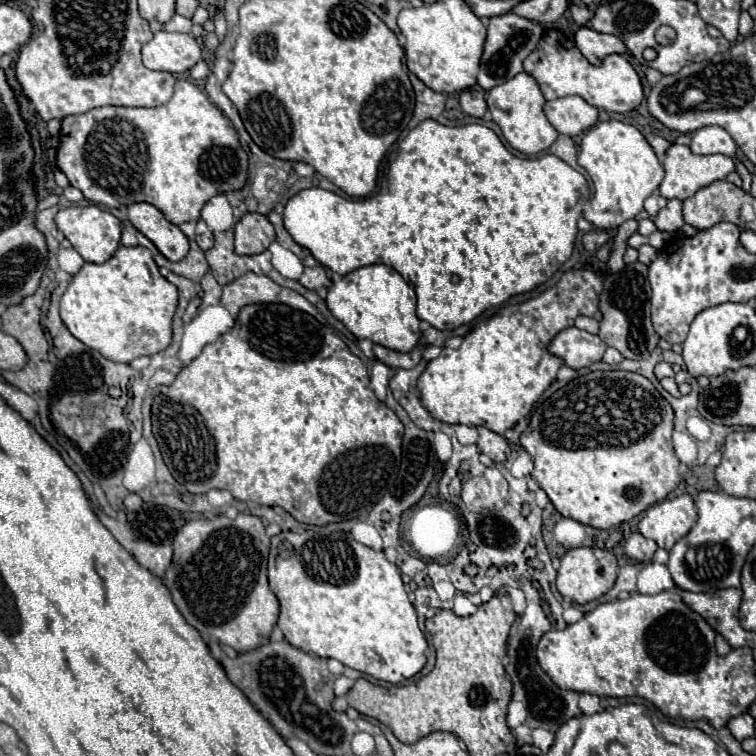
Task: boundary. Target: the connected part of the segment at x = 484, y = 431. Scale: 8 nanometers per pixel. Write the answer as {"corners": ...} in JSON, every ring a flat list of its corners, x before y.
{"corners":[[477,427,477,431,479,431,477,449,479,449,481,453,489,455,495,463,501,463,501,461,505,461,505,459,509,457,511,449,509,449,507,441,505,441,501,435,493,433,493,431,487,429,487,427]]}

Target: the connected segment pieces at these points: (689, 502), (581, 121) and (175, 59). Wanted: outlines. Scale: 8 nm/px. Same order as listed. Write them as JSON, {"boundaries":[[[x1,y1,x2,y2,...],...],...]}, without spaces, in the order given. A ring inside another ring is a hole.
{"boundaries":[[[683,493,675,499,665,499,651,505,639,521,639,533,653,539,665,551,671,551,671,547,689,533,695,521,697,509,693,497]],[[561,97,547,101,543,111,549,123,567,137,577,137,597,123,597,109,581,97]],[[159,31,143,45,143,65,151,71,185,73,199,59,203,59,201,47,187,33]]]}

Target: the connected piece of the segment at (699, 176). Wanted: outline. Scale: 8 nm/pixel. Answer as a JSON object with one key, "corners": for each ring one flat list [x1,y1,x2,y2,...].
{"corners":[[673,143,663,157,663,167,665,167,665,179,659,185,659,195,665,199,687,199,695,195,701,187,707,187,713,181,725,179,731,171,735,171,735,163,727,155,695,155,691,153,689,147]]}

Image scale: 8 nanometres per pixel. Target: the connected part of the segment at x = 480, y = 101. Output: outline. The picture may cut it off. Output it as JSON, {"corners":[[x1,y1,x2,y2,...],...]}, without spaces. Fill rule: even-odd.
{"corners":[[469,89,469,91,463,91,461,97,459,97,459,103,461,103,461,111,471,115,471,117,477,117,481,119,485,113,487,113,487,103,485,103,485,93,481,89]]}

